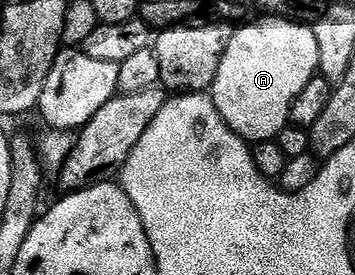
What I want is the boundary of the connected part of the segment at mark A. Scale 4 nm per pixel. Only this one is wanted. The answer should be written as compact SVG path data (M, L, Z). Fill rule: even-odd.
M256 18L253 24L247 24L233 31L210 95L220 111L221 121L237 137L248 142L275 140L290 122L288 115L294 98L317 75L318 38L315 27L289 20Z

